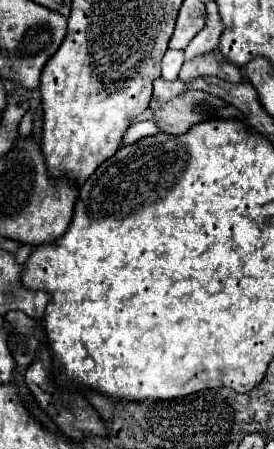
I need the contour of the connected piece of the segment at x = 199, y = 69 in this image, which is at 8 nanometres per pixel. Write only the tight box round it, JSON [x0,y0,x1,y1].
[179,47,245,83]

